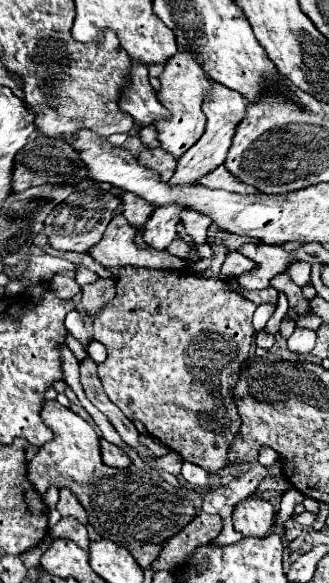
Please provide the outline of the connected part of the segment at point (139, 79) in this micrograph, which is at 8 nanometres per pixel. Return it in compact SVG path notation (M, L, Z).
M132 62L132 76L128 88L124 88L124 96L118 100L118 106L132 114L138 126L148 126L152 124L154 118L164 118L168 112L164 106L158 102L156 92L152 90L148 82L148 70L144 64Z

